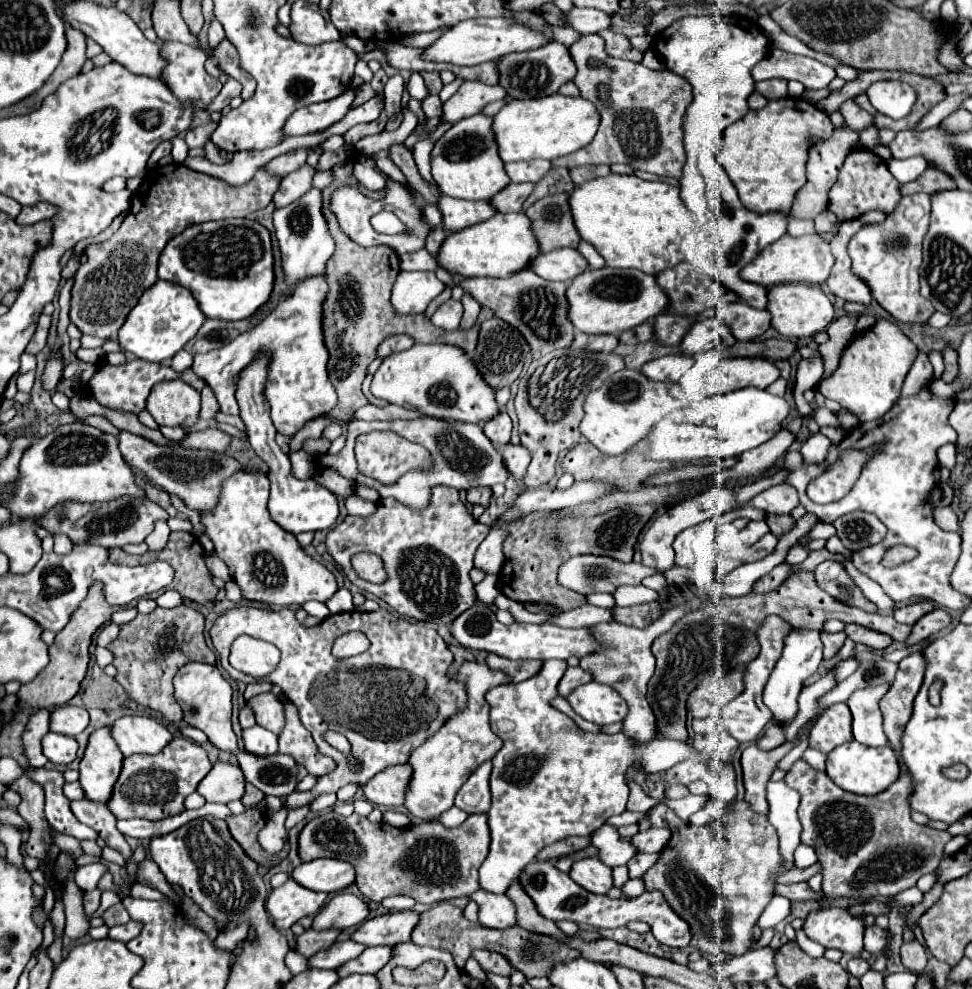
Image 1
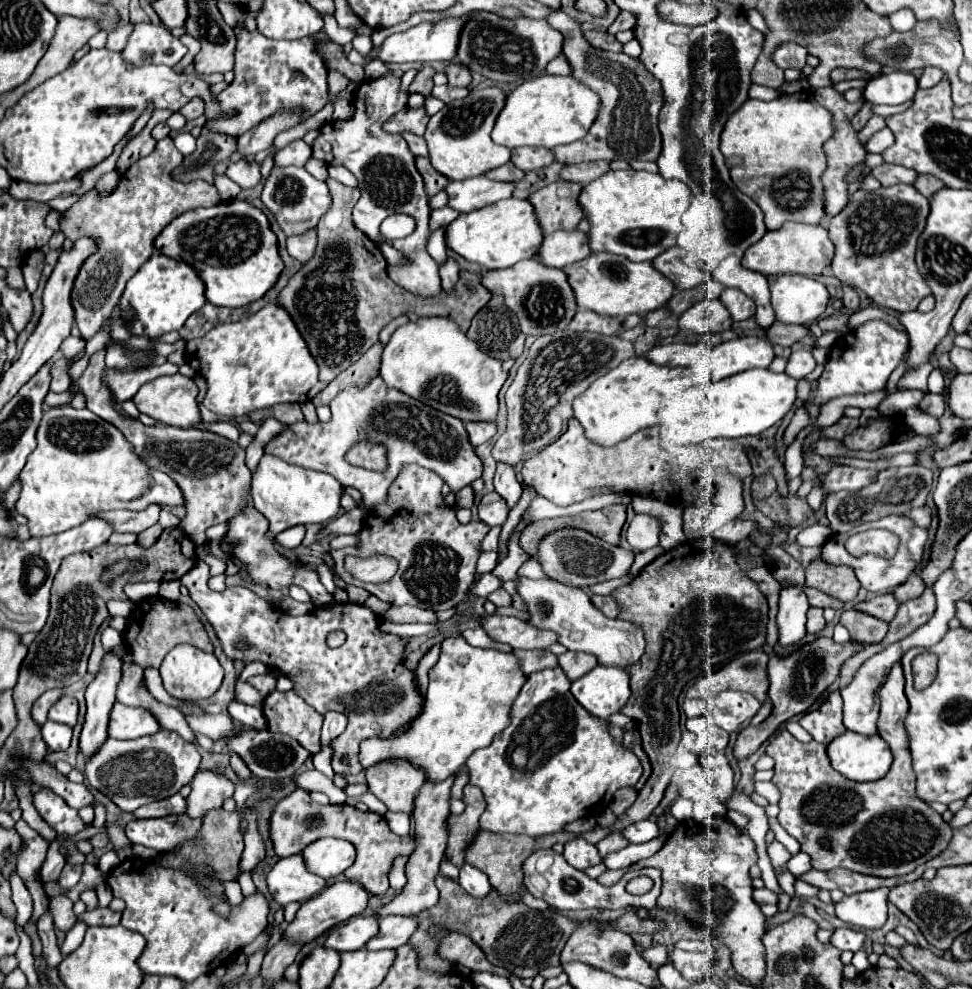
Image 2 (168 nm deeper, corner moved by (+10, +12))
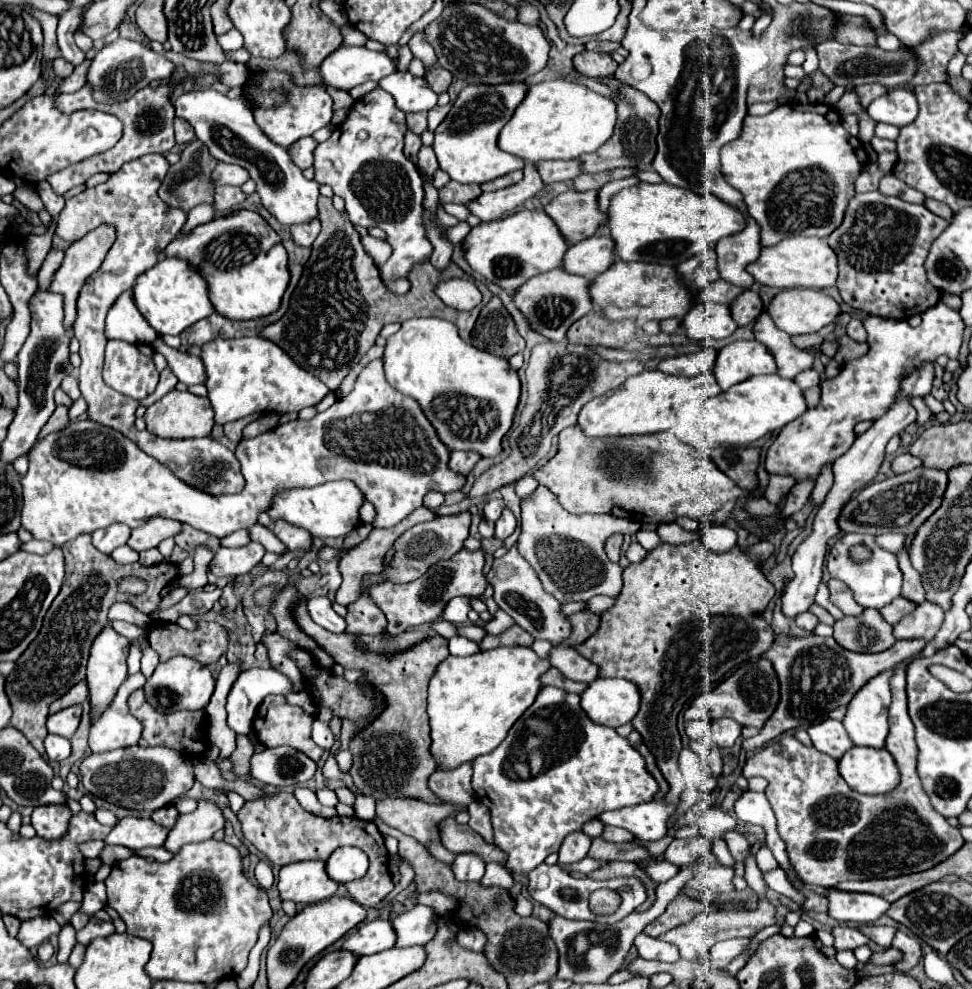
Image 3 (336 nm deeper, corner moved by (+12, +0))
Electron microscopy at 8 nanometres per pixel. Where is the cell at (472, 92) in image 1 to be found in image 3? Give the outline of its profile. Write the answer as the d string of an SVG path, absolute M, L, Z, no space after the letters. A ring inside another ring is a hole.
M391 73L389 77L379 81L379 87L391 93L397 101L397 107L405 113L429 111L437 103L437 97L427 87L425 79L417 79L411 73Z

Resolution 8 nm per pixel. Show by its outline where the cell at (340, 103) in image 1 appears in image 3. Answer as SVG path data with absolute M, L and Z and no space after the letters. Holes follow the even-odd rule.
M219 163L213 171L215 185L243 185L249 179L249 173L243 167L231 163Z

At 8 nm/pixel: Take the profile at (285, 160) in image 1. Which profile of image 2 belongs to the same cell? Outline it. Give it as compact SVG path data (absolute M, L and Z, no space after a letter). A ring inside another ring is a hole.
M241 159L237 163L229 163L225 169L225 175L231 181L235 181L241 189L253 189L261 179L257 161L245 161L245 159Z

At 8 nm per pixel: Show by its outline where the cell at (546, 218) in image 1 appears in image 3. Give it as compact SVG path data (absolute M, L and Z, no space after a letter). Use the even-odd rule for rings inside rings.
M567 191L551 199L543 209L559 227L569 245L583 241L599 229L605 215L597 211L597 191Z

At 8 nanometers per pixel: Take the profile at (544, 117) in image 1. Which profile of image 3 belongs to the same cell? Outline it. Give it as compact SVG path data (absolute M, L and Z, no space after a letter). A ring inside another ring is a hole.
M565 79L543 81L533 85L517 105L513 117L501 129L497 147L526 162L575 159L601 147L611 137L615 119L615 103L609 97Z

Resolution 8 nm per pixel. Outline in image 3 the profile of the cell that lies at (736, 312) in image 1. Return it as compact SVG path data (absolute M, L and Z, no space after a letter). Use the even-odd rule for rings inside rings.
M743 291L741 295L737 295L737 299L729 305L733 321L739 327L745 327L749 323L753 323L757 319L757 315L763 309L763 303L759 299L759 295L755 291Z

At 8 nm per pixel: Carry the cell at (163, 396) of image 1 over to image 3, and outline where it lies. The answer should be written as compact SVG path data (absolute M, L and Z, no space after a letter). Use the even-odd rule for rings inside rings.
M173 389L163 399L155 401L145 411L145 423L147 431L151 431L157 437L169 437L169 439L193 439L193 437L207 437L213 427L213 409L209 405L207 397L197 397L189 391Z

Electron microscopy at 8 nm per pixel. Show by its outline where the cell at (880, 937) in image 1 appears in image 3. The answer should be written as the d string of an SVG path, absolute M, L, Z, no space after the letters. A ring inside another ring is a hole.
M831 889L829 893L829 917L841 923L853 921L859 925L871 925L881 915L885 915L887 909L889 909L889 903L877 895L843 893L837 889Z

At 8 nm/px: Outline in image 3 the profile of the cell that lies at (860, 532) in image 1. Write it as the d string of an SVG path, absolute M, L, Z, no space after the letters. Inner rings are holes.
M919 467L915 471L887 477L883 481L875 481L861 489L845 507L837 519L843 533L869 533L869 535L883 535L883 533L905 533L915 535L921 523L941 505L943 491L947 487L947 473L933 471Z

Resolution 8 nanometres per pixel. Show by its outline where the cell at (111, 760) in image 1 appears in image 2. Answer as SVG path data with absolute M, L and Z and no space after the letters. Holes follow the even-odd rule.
M105 651L101 659L101 669L95 675L95 679L89 683L85 691L87 699L87 715L85 725L79 737L79 747L83 755L91 755L103 739L107 739L107 723L109 713L115 703L115 691L121 681L121 665L123 661L113 651Z

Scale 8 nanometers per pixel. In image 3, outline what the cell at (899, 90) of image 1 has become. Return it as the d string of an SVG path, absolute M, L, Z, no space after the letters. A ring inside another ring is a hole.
M907 87L891 89L885 95L871 101L871 105L867 107L867 113L871 119L881 123L891 123L897 127L913 123L913 119L917 117L917 111L919 111L917 97Z

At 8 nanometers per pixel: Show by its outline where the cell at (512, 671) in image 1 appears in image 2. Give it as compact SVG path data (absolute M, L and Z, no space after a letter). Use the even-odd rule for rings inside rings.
M515 649L513 653L519 657L519 663L527 675L535 671L543 671L547 667L559 667L557 657L543 649Z

